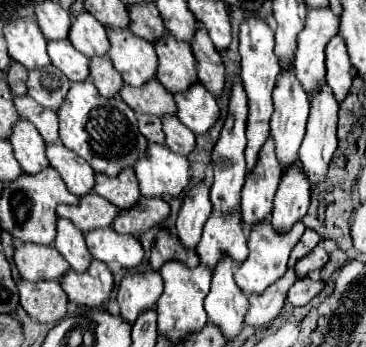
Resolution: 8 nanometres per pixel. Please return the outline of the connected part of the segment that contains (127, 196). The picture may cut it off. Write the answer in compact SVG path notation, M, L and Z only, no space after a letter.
M120 170L116 178L108 178L104 174L96 174L96 184L92 188L96 194L110 200L120 210L128 210L140 198L140 188L136 182L134 170Z

